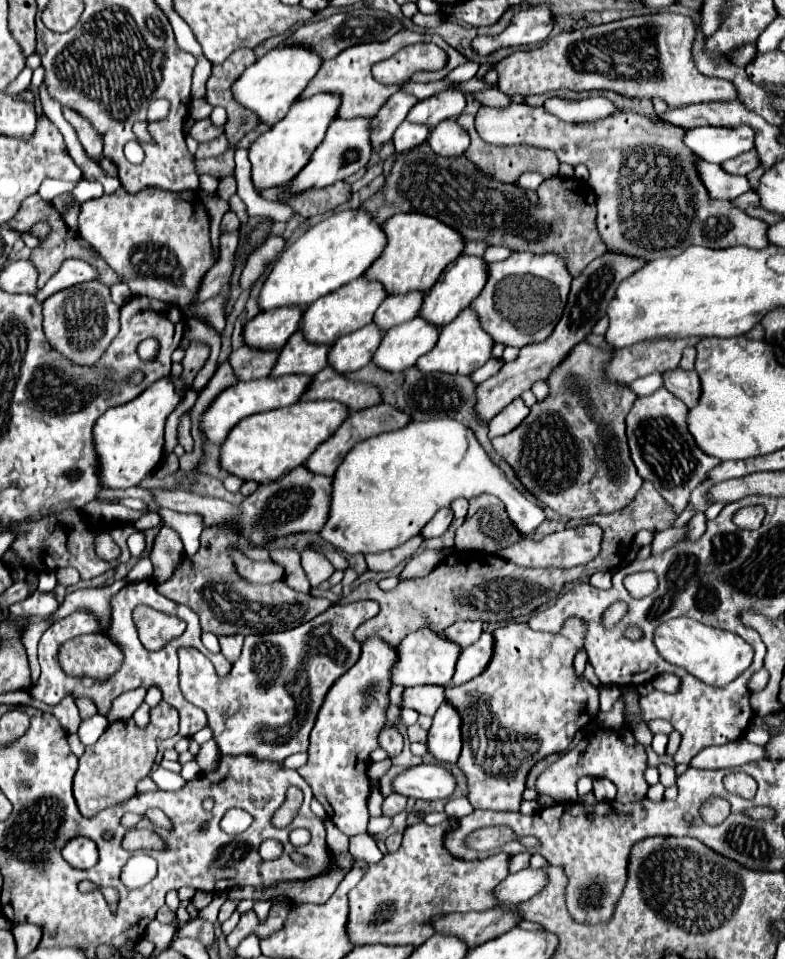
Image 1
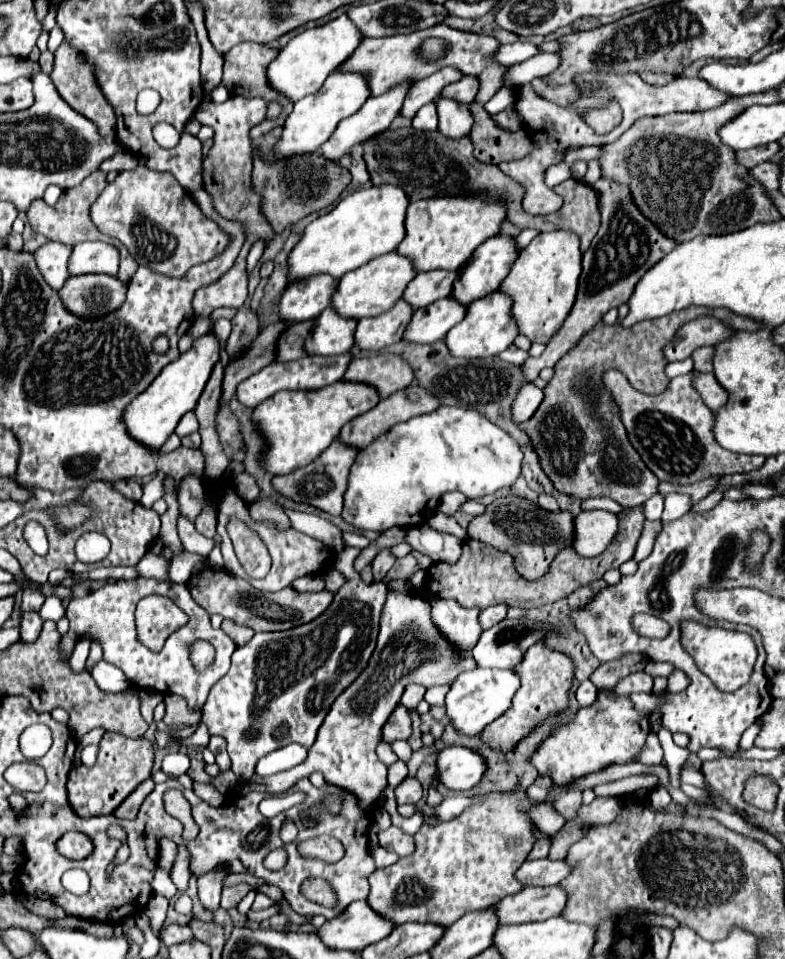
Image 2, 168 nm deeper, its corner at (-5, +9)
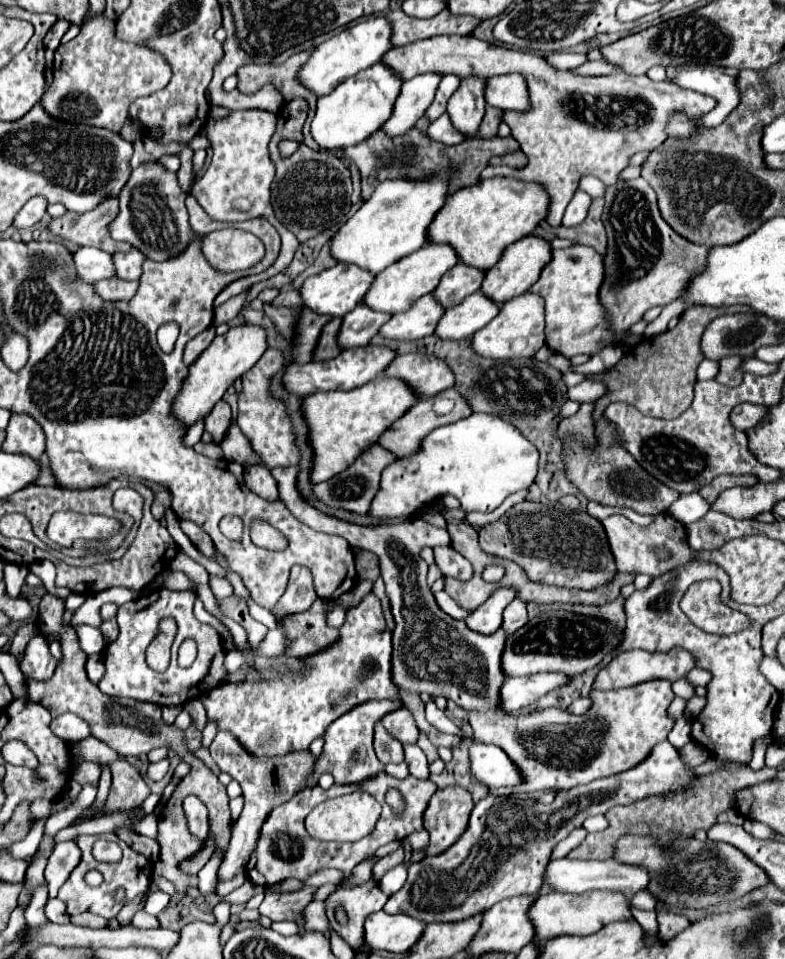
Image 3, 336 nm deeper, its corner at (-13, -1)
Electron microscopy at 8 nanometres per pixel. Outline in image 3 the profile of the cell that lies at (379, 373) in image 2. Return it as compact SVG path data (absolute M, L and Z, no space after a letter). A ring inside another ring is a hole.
M425 353L399 355L385 375L407 381L421 397L433 397L455 385L455 375L445 361Z

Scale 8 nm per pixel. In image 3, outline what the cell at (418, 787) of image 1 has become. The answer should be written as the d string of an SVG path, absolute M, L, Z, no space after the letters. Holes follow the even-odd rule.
M475 741L469 747L469 761L471 773L487 787L517 787L525 781L519 767L497 745Z

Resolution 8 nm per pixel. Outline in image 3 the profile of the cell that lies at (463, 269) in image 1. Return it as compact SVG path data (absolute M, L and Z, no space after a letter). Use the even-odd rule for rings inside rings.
M529 235L507 247L507 253L503 253L503 259L495 267L491 267L483 281L483 291L489 299L495 299L495 303L505 303L511 297L519 297L531 289L531 285L539 279L543 267L551 261L551 245L543 237Z

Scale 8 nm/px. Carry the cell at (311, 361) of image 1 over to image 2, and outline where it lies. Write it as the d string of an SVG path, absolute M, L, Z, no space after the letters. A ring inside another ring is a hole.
M325 309L313 323L313 329L305 337L305 353L309 357L321 355L345 355L353 347L353 333L357 321L343 321Z

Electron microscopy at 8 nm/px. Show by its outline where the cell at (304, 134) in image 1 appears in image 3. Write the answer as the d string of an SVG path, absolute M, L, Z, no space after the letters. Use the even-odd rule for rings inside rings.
M383 61L343 81L329 95L319 97L317 113L311 123L313 139L323 149L341 149L341 147L349 147L365 141L379 127L383 127L383 123L391 117L395 99L401 93L401 85L403 85L403 79L393 69L389 69Z

